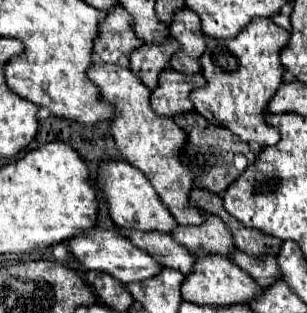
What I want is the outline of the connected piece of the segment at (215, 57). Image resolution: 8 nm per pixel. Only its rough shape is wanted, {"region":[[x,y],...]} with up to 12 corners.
{"region":[[254,18],[206,38],[194,110],[272,146],[264,108],[282,82],[288,32]]}

